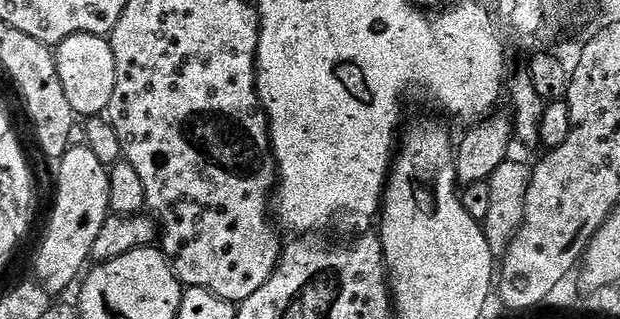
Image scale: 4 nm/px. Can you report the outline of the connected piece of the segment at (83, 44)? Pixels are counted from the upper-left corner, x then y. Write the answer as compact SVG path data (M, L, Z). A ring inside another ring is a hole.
M79 33L78 35L70 35L70 39L55 46L54 52L58 67L58 79L62 79L62 91L66 91L66 99L70 102L70 107L77 118L87 119L107 114L110 99L114 96L114 79L116 78L116 64L114 63L111 40L108 37Z

